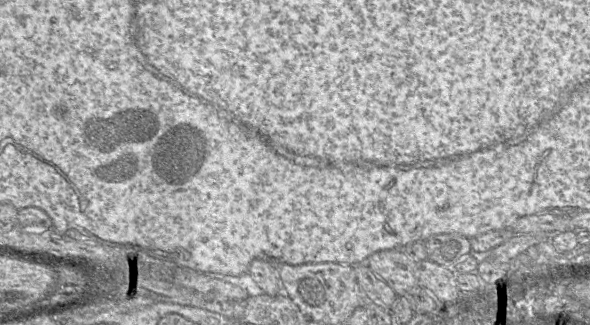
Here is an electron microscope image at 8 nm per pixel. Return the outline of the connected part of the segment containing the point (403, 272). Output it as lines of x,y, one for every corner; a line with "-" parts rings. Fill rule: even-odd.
402,249
376,252
363,264
384,280
397,296
405,296
418,285
417,263

